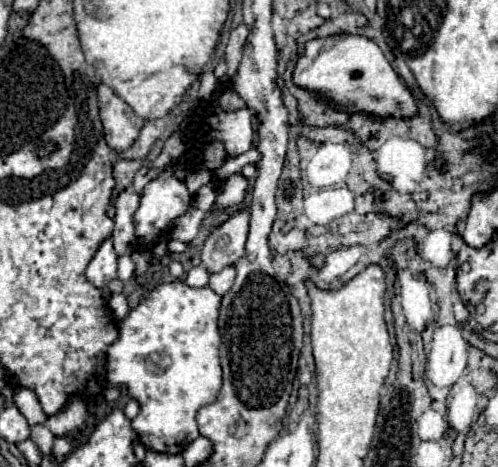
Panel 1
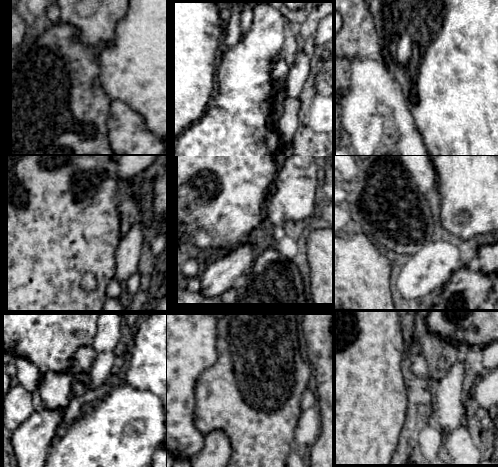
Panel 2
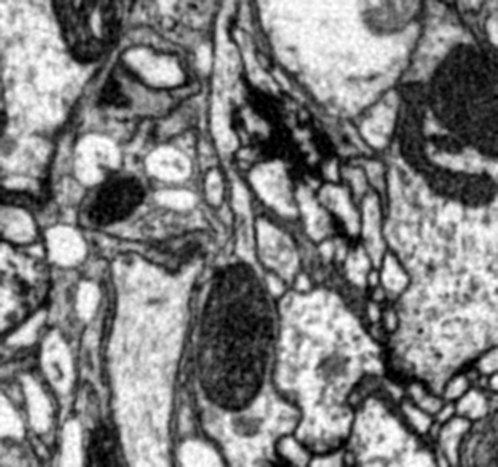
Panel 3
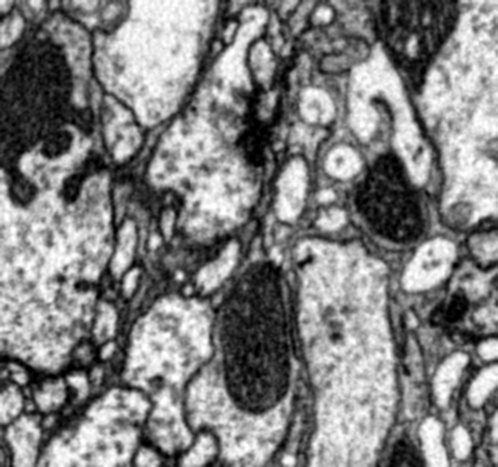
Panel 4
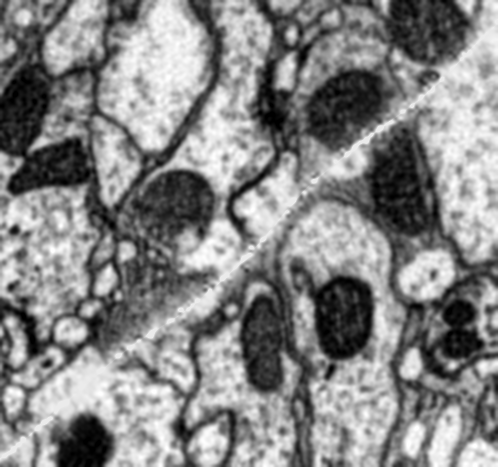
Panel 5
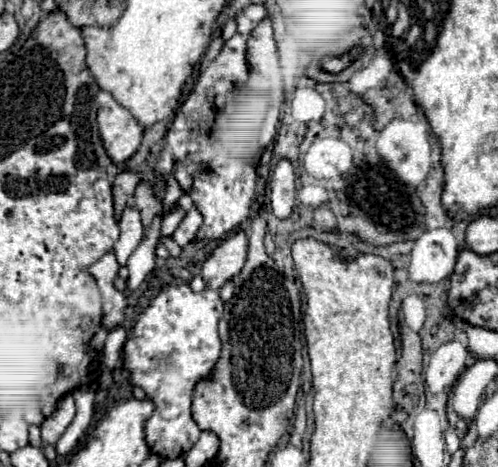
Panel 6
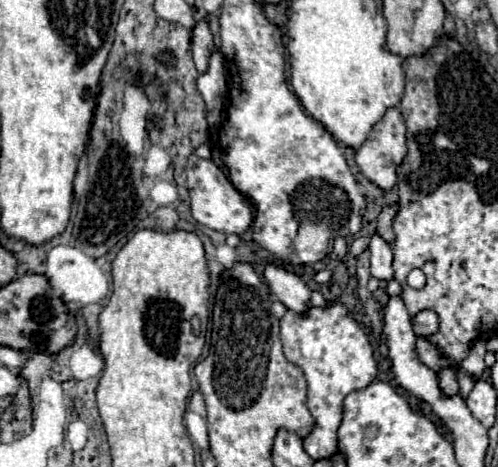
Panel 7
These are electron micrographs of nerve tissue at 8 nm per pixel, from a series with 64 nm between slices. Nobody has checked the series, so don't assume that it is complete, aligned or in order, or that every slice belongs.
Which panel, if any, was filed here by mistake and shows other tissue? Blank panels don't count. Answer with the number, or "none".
none

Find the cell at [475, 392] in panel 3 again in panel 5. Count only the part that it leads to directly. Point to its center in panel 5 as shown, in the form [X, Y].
[14, 397]

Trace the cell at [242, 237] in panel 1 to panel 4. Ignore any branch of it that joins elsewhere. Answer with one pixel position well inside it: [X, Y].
[209, 277]

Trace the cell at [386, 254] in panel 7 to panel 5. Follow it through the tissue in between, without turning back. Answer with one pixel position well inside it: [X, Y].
[108, 279]

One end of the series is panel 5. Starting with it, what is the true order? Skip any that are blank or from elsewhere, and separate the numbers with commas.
5, 7, 2, 4, 6, 3, 1

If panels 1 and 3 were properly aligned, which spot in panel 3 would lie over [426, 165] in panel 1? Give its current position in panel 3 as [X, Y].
[75, 164]

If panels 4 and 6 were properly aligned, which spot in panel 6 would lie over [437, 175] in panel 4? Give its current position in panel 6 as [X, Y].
[434, 170]

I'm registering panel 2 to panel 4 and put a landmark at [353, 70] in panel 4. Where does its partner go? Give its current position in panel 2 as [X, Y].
[354, 74]

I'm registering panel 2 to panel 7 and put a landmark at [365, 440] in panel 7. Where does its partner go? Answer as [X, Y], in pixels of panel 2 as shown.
[139, 439]

